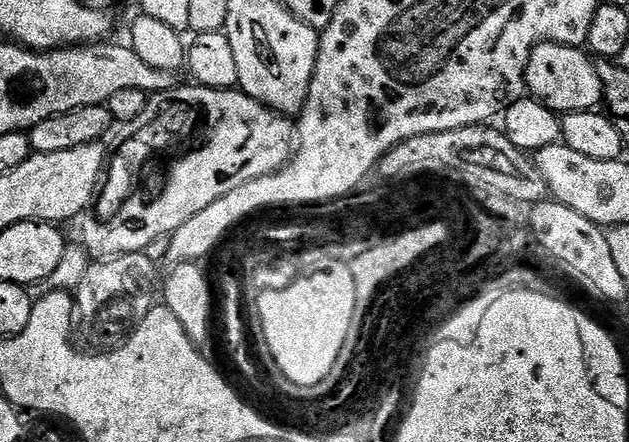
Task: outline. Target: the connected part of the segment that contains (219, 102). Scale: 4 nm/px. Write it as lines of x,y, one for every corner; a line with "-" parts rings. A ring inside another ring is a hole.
190,85
150,95
140,114
122,123
120,130
123,131
115,138
115,155
112,158
110,155
101,182
101,198
103,194
108,202
107,210
96,205
95,214
84,213
78,223
83,233
81,245
92,259
144,253
146,245
157,236
171,235
197,212
204,211
235,188
279,171
290,162
295,144
295,128
290,117
270,110
238,88
214,90
208,86
-
151,158
164,162
154,170

